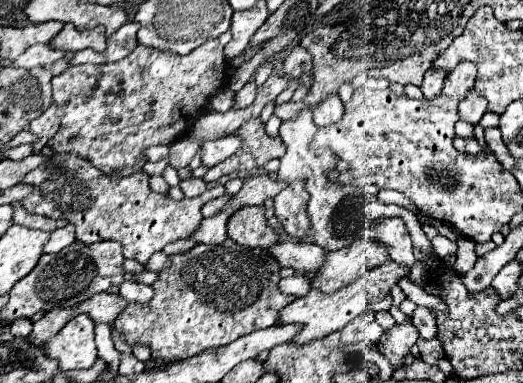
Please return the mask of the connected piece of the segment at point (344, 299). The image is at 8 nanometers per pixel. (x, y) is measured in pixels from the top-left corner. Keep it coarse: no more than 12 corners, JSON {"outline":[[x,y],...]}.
{"outline":[[386,261],[334,295],[310,291],[278,323],[308,343],[342,329],[412,271]]}

